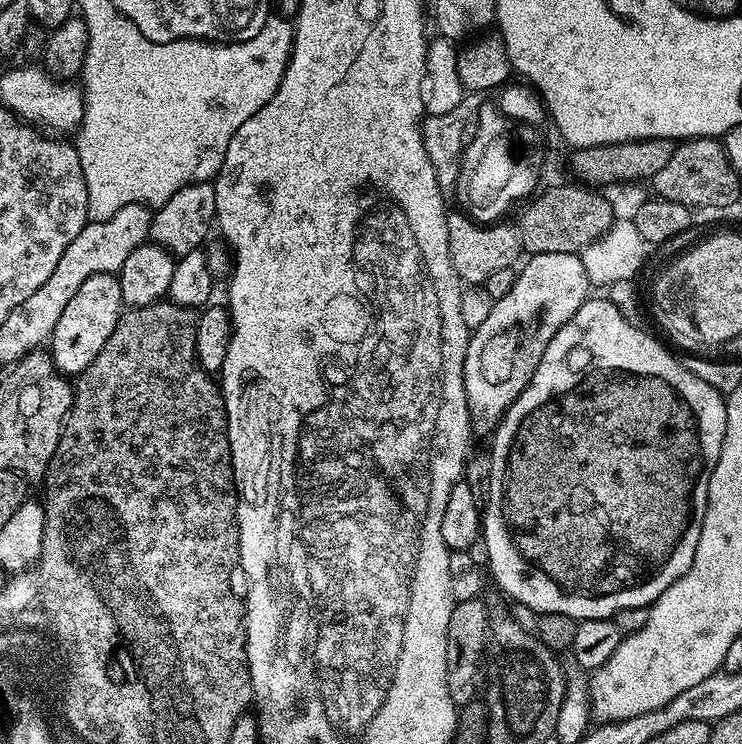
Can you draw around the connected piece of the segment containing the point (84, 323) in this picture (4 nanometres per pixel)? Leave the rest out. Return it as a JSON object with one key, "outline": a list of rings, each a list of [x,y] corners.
{"outline":[[[111,272],[90,274],[90,278],[78,286],[74,298],[70,298],[66,310],[62,310],[62,318],[58,318],[60,332],[54,329],[50,337],[52,361],[61,373],[82,374],[92,365],[94,358],[98,358],[100,351],[108,345],[110,334],[114,334],[125,308],[119,275]]]}

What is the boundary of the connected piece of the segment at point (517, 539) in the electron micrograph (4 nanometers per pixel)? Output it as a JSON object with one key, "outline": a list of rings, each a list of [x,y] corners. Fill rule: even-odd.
{"outline":[[[588,298],[574,316],[561,326],[549,340],[541,360],[532,372],[525,389],[518,394],[508,408],[504,418],[491,437],[492,460],[491,484],[482,516],[482,544],[488,555],[486,568],[496,579],[496,584],[511,599],[522,606],[532,604],[532,559],[542,561],[544,568],[572,584],[576,588],[588,588],[588,592],[612,592],[612,608],[615,612],[623,608],[647,608],[656,603],[656,599],[668,589],[675,580],[682,578],[694,562],[698,550],[698,538],[708,505],[710,474],[722,454],[722,442],[726,438],[726,396],[713,386],[696,377],[683,365],[679,355],[675,356],[664,344],[655,340],[652,332],[643,332],[630,326],[619,312],[618,306],[608,298],[594,300]],[[567,540],[576,540],[576,553],[568,549]]]}

